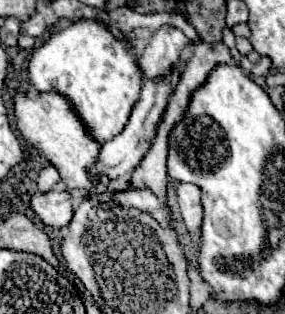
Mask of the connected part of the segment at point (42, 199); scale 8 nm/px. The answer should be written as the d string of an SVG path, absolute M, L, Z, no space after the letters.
M66 191L36 193L30 205L36 211L36 215L42 219L42 223L50 227L66 227L74 215L72 197Z

